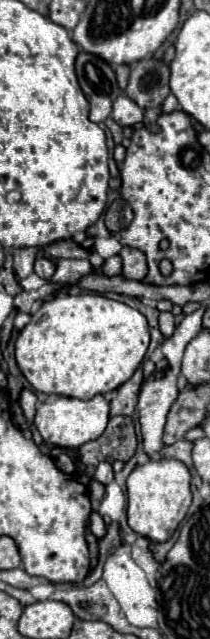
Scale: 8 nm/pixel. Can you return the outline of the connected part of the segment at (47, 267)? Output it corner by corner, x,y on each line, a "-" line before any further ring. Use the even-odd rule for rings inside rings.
39,257
39,259
35,261
35,273
37,273
39,277
43,277
43,279
51,279
53,273
55,273
55,269
57,269
57,263
55,263
53,259

